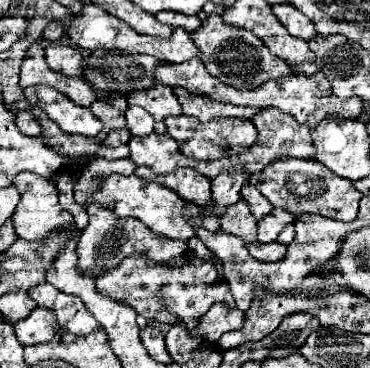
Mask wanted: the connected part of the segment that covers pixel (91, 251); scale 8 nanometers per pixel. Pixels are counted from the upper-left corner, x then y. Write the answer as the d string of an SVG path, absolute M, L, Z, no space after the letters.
M87 206L87 214L89 214L89 224L81 232L77 254L79 254L79 268L91 274L93 278L97 278L99 272L115 268L115 264L119 264L123 256L131 256L131 252L147 252L151 260L171 260L187 252L185 242L157 236L141 220L135 220L135 218L123 220L123 218L117 218L113 212L107 212L107 208L95 208L95 206Z

